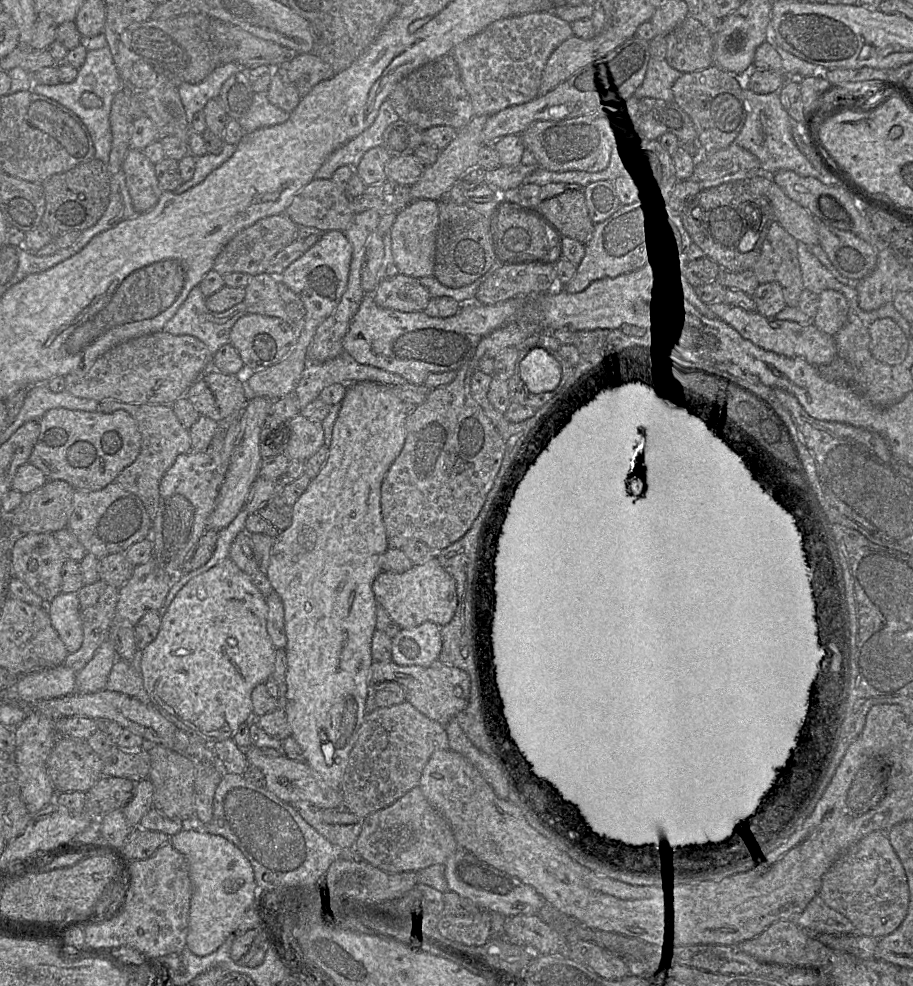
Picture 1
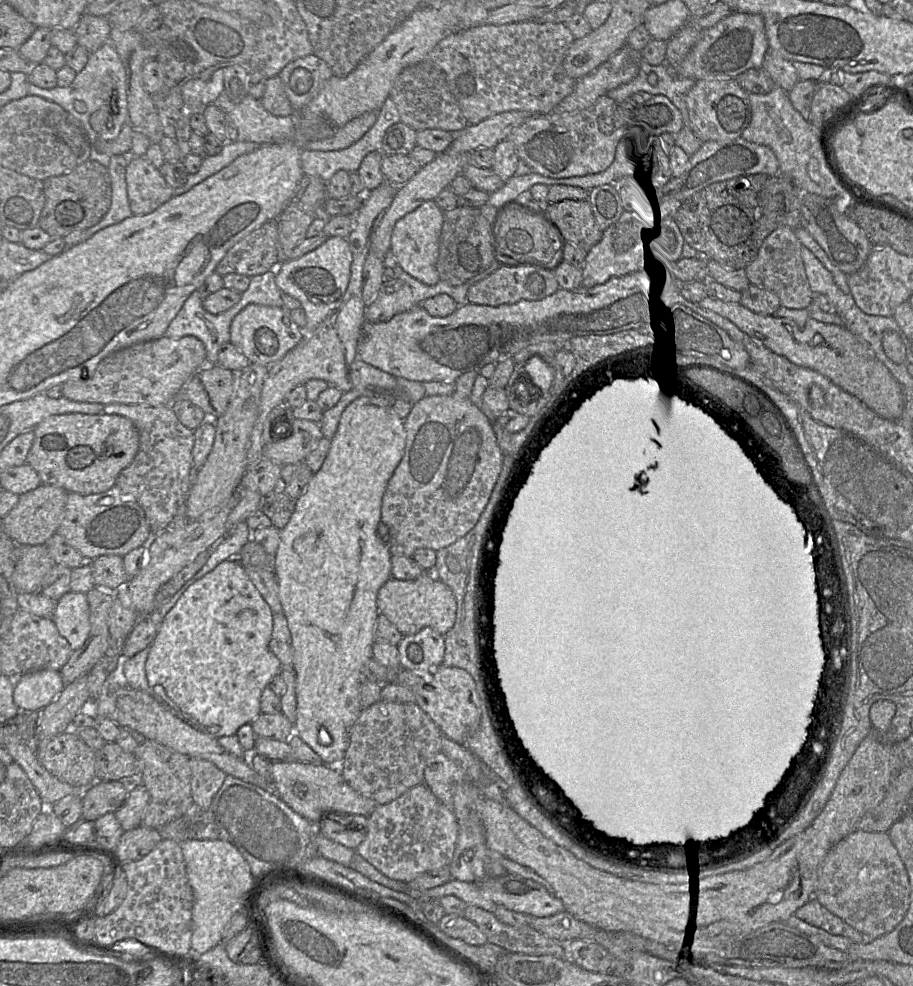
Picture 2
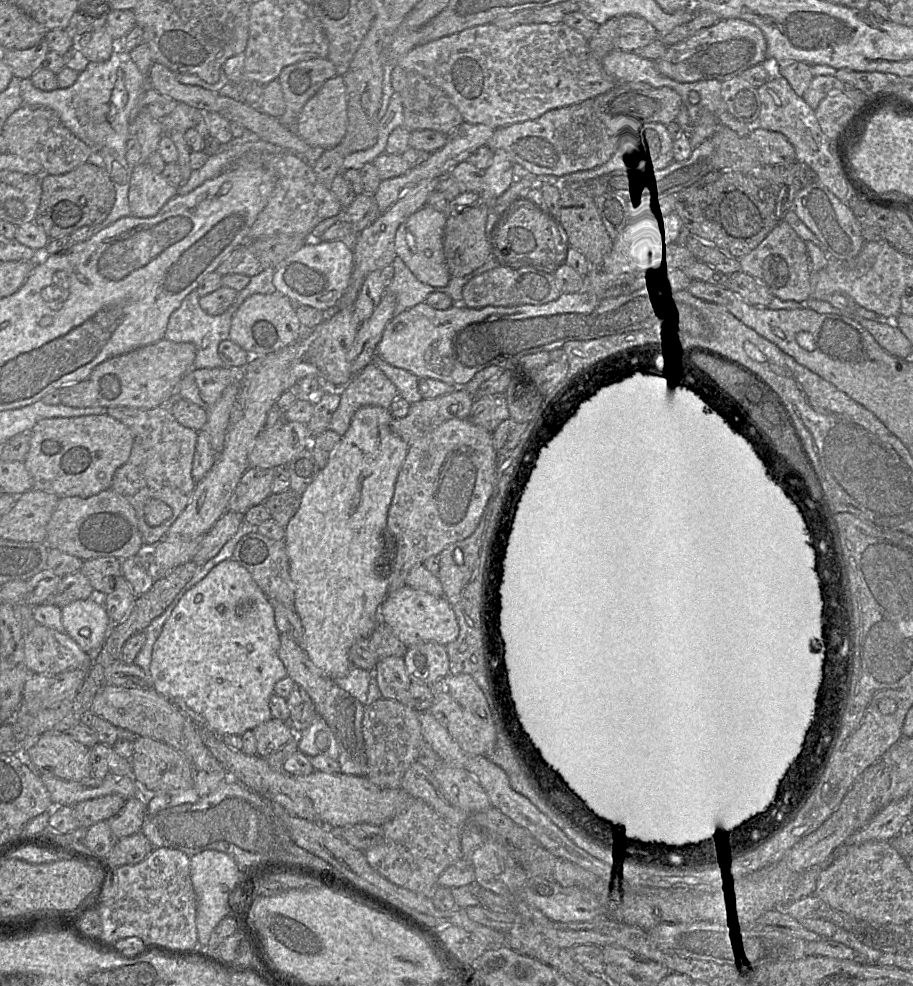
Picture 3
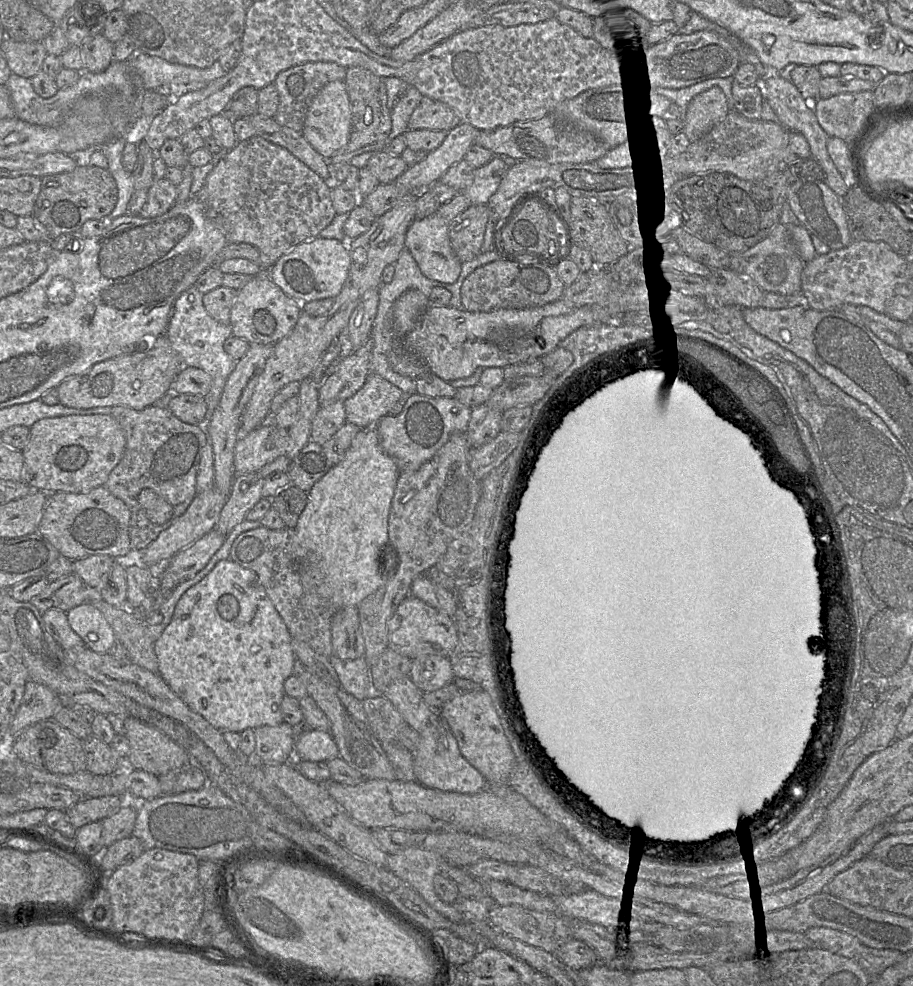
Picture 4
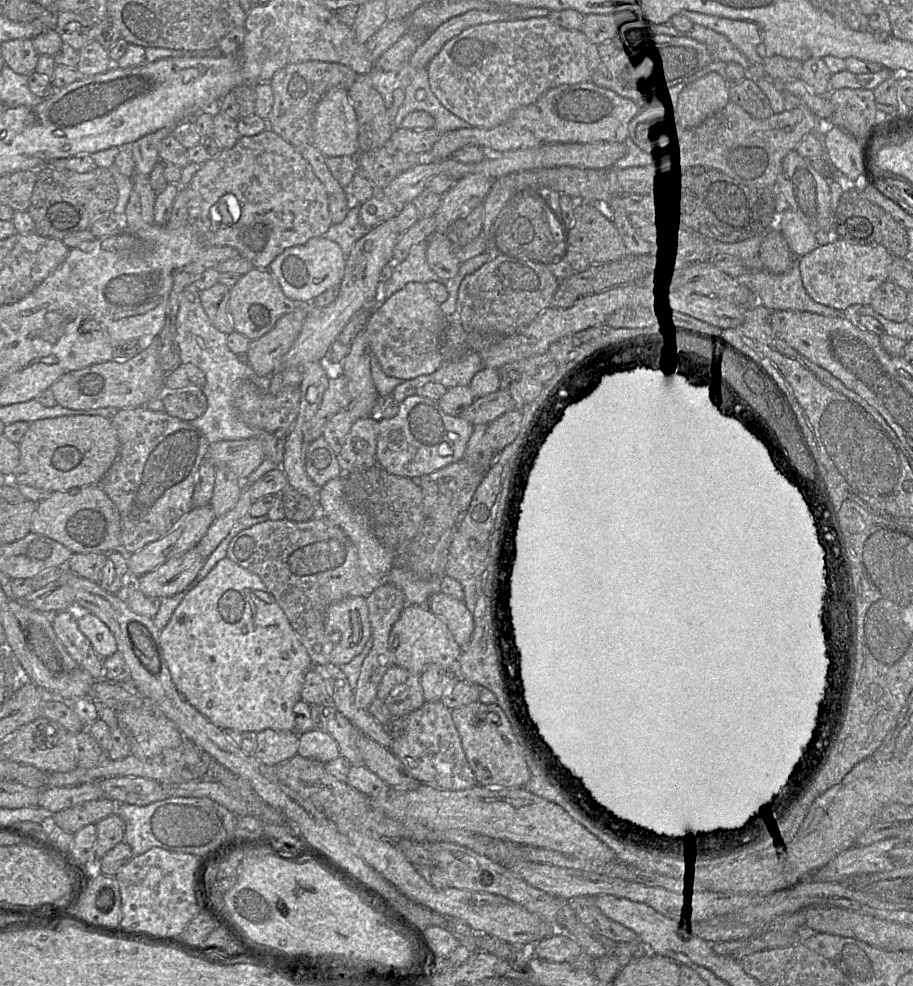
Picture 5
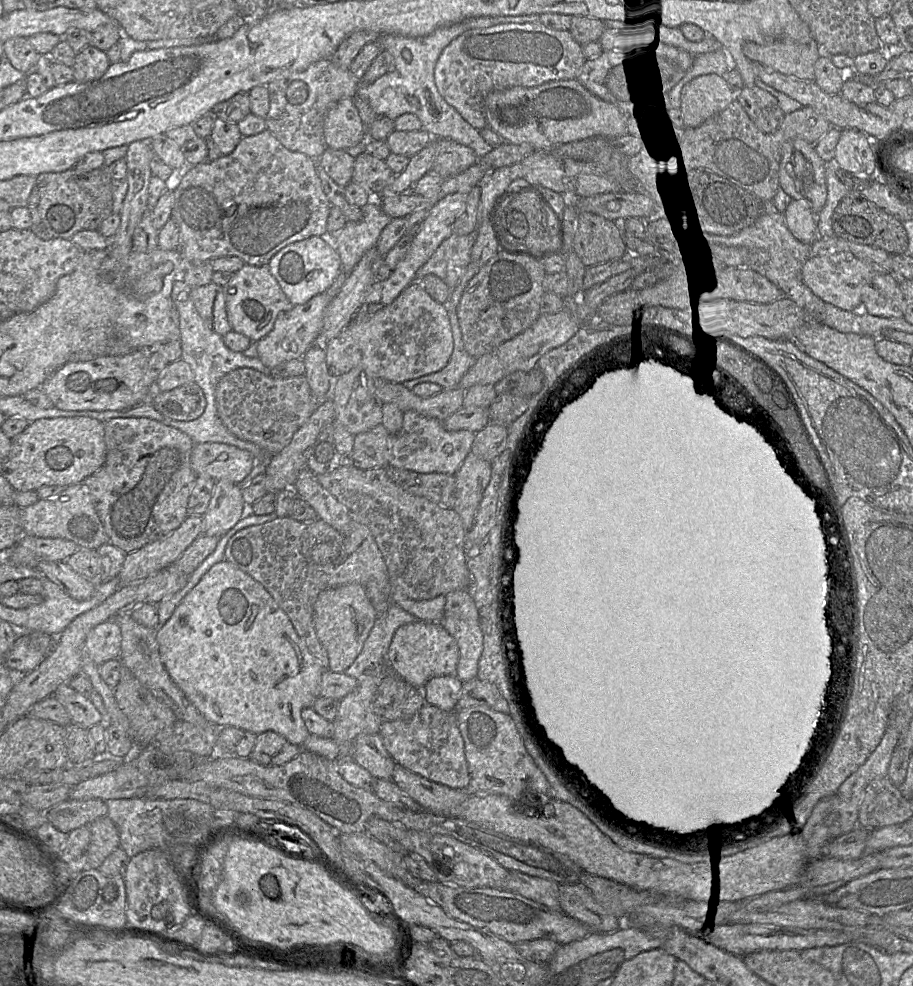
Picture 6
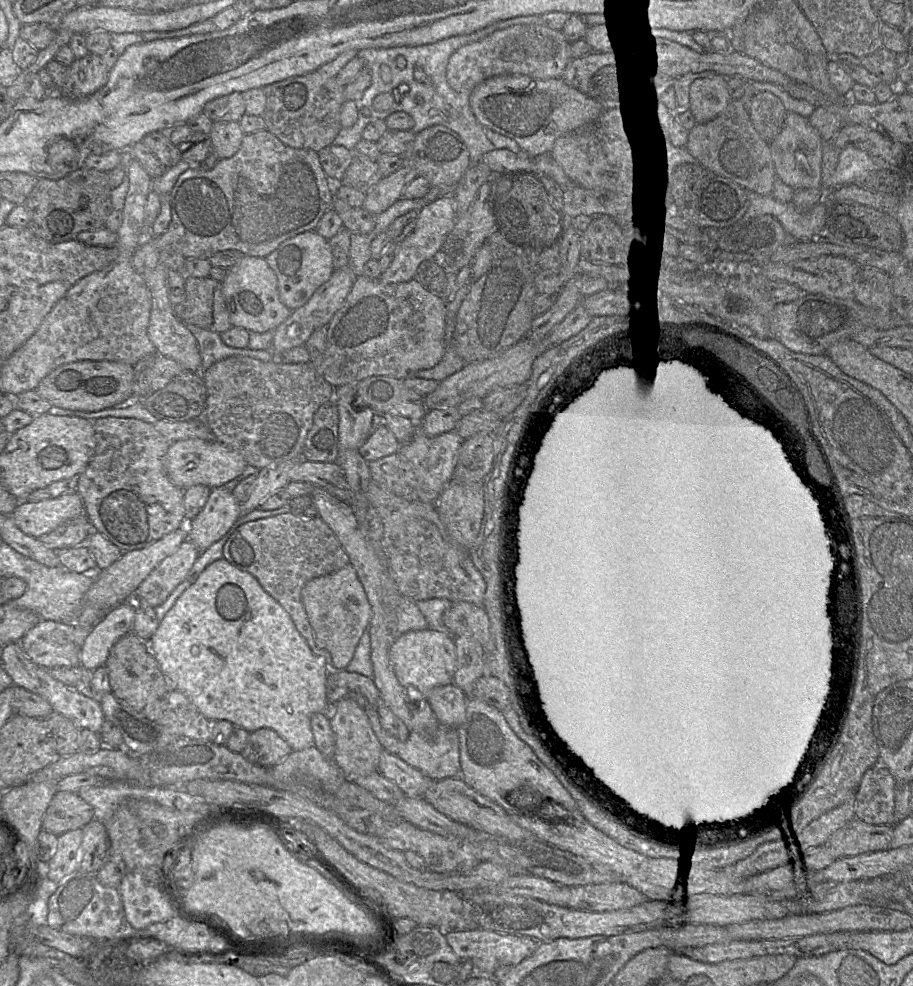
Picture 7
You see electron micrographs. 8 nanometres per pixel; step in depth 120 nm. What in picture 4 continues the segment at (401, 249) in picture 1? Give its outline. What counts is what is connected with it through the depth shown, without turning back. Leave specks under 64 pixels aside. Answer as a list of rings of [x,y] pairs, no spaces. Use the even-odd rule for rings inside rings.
[[[435,214],[415,219],[405,236],[405,248],[408,249],[425,277],[442,283],[455,282],[461,271],[461,262],[453,251],[448,235],[448,224]]]

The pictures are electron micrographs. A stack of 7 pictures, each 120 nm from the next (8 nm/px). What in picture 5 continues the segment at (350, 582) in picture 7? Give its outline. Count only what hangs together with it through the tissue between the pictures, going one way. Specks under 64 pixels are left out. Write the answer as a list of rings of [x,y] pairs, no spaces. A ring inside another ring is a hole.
[[[355,596],[328,606],[324,617],[325,631],[333,642],[330,663],[347,664],[371,638],[366,598]]]

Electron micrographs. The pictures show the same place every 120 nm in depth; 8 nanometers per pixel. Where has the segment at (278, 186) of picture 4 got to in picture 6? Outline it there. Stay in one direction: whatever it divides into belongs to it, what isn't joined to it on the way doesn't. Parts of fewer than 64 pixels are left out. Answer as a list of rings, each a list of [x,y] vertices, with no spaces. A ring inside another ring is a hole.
[[[267,129],[256,135],[243,136],[231,153],[221,155],[213,161],[205,160],[194,165],[186,174],[178,176],[171,185],[174,193],[174,205],[170,219],[173,219],[179,228],[179,250],[184,258],[184,263],[204,263],[218,257],[237,256],[246,264],[264,266],[268,265],[272,256],[283,247],[311,236],[327,236],[328,234],[327,220],[331,203],[323,190],[321,180],[317,174],[317,161],[304,153],[290,151]]]

